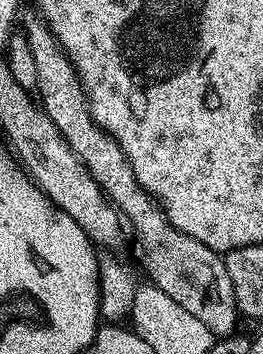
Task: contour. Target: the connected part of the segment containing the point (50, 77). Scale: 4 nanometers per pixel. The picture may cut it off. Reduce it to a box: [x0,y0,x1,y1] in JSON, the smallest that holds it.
[22,17,238,337]

